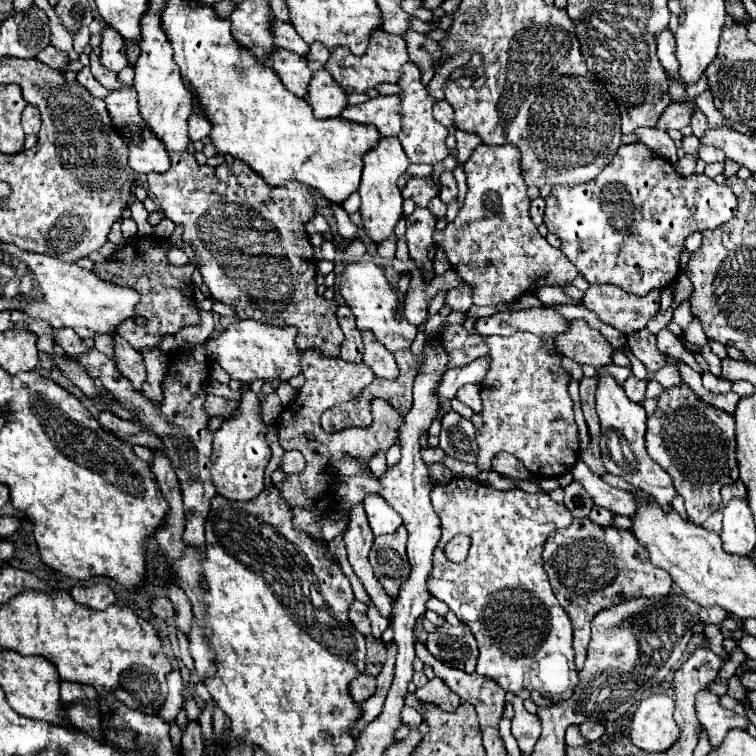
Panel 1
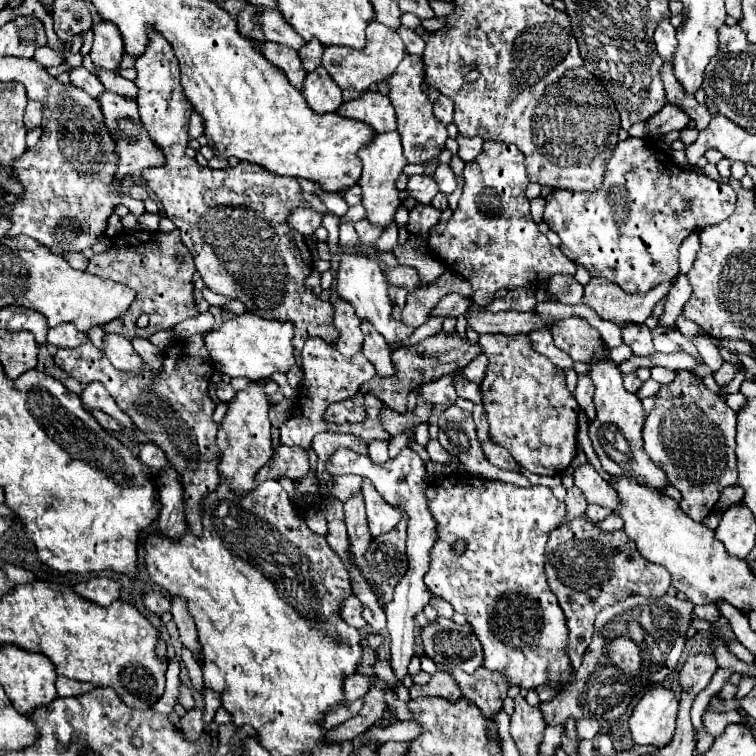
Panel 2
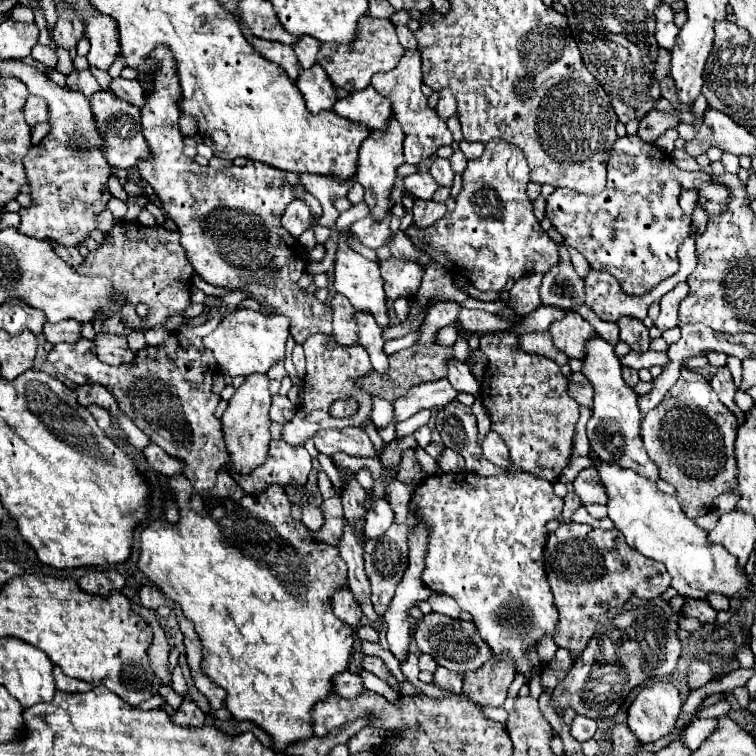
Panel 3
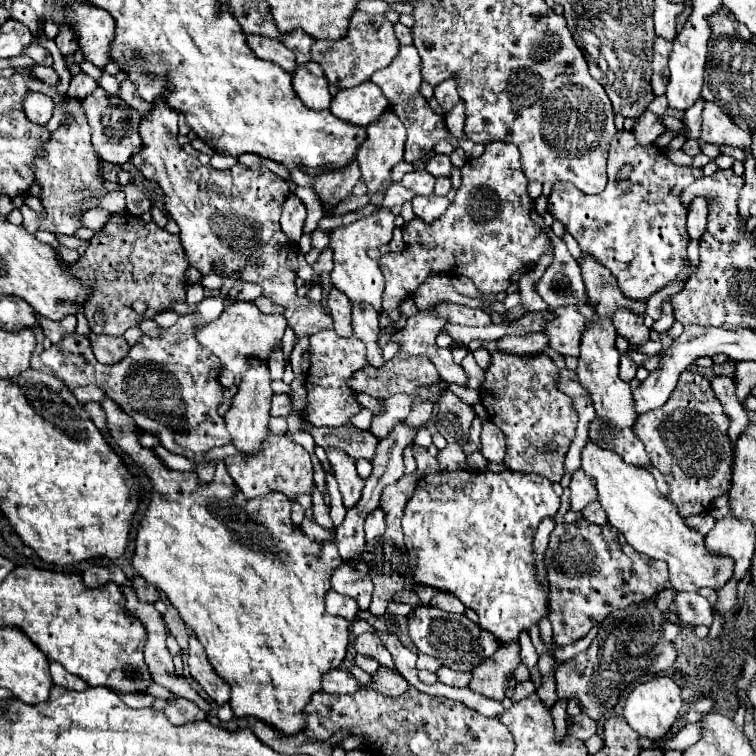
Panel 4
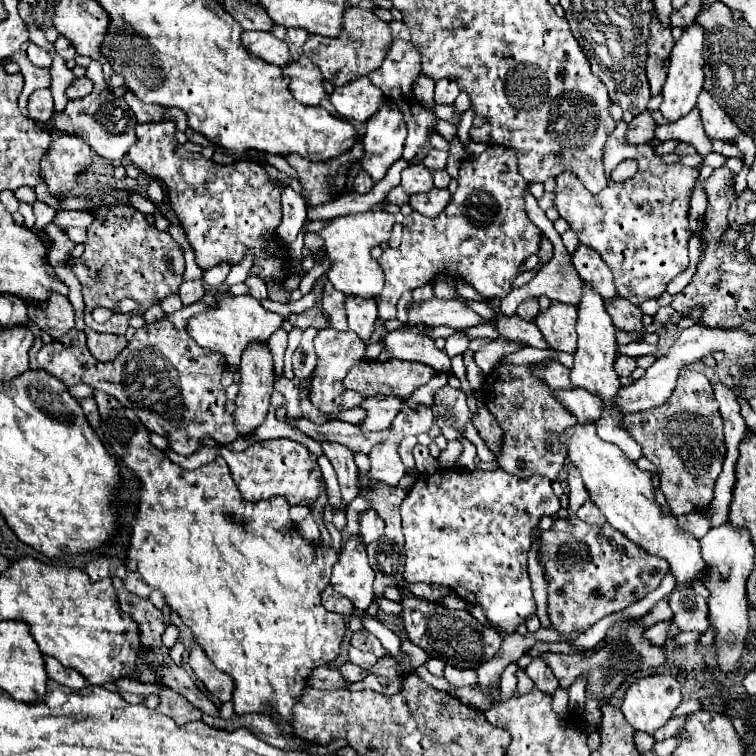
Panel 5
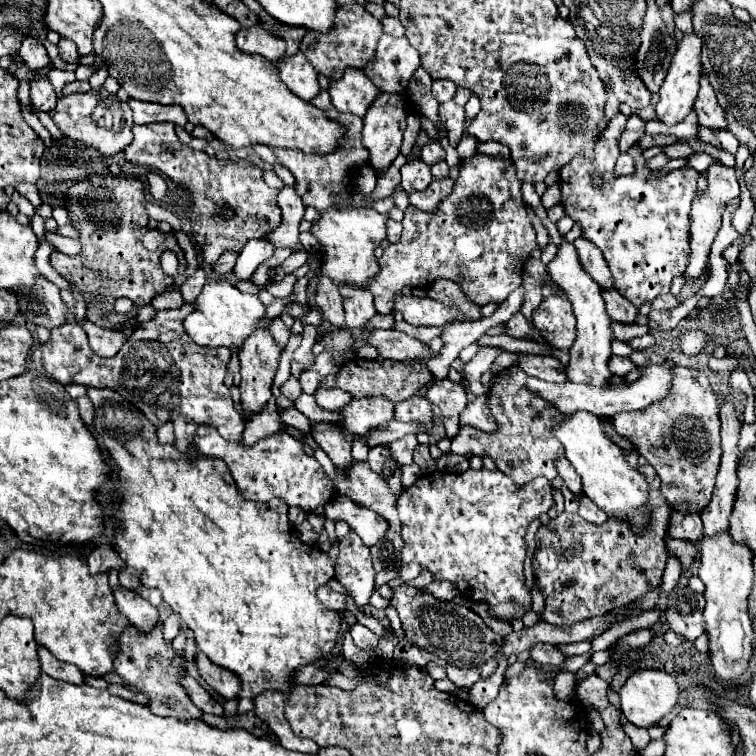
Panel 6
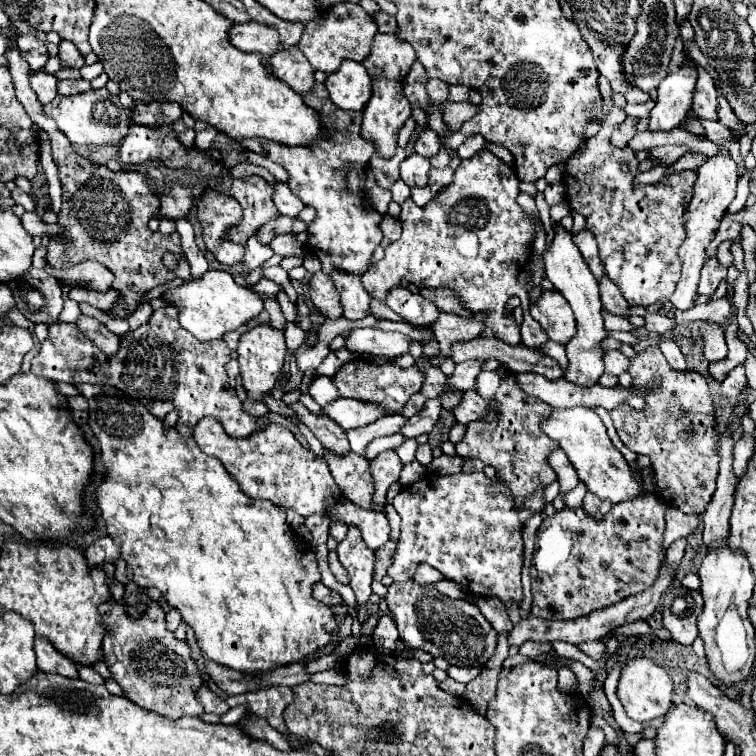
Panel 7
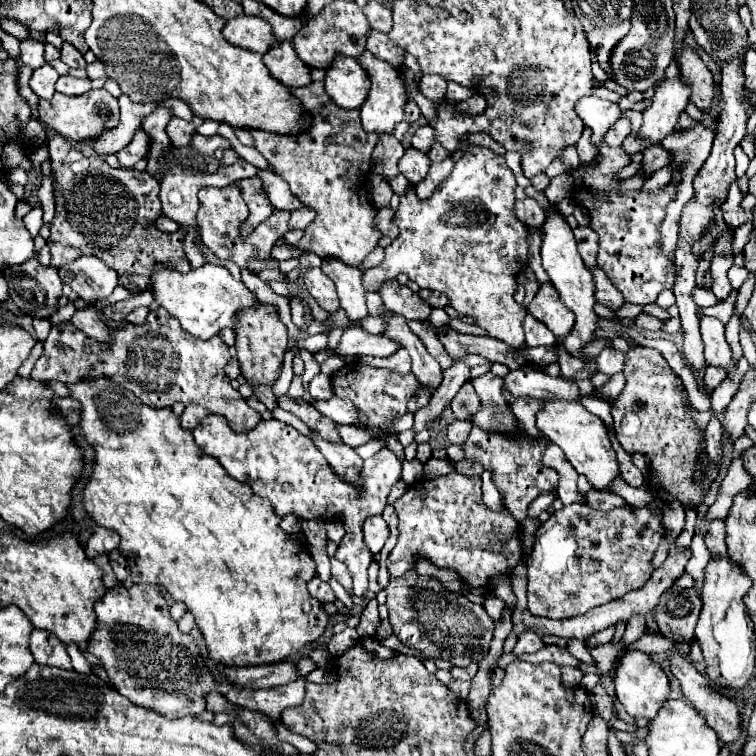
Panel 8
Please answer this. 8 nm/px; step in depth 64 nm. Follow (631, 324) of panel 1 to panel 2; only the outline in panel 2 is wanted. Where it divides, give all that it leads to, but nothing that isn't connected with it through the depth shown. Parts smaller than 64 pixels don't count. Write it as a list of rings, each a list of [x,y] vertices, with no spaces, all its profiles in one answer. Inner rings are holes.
[[[592,278],[584,288],[582,302],[598,312],[602,320],[614,322],[620,328],[626,324],[644,324],[652,316],[656,302],[660,302],[672,284],[658,284],[644,296],[620,292],[620,286],[608,280]]]

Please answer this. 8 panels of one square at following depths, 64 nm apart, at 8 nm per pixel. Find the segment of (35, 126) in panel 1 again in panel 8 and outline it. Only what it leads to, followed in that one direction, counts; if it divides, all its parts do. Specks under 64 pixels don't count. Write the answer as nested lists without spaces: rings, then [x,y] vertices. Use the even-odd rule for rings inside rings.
[[[44,64],[40,68],[36,68],[32,72],[32,78],[30,78],[30,88],[42,98],[42,100],[50,100],[54,96],[54,84],[58,80],[58,72],[50,66],[50,64]]]

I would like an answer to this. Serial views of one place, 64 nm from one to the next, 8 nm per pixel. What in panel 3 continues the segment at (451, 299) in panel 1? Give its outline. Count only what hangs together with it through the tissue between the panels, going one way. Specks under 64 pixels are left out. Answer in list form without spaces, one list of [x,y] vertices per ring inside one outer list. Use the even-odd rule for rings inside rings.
[[[436,302],[434,306],[428,308],[428,314],[426,314],[426,320],[422,322],[420,326],[420,340],[418,344],[432,344],[432,340],[436,338],[436,332],[450,324],[450,322],[456,322],[458,314],[460,314],[460,304],[456,302]]]

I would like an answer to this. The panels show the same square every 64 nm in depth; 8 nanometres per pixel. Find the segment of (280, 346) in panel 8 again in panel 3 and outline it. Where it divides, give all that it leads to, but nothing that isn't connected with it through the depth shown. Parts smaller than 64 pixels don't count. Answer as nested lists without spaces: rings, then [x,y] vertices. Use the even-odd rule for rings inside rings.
[[[248,376],[246,382],[234,392],[234,396],[228,402],[228,408],[222,416],[222,434],[224,444],[228,450],[228,470],[234,470],[236,474],[248,474],[262,466],[268,456],[270,446],[270,390],[268,390],[268,376]]]

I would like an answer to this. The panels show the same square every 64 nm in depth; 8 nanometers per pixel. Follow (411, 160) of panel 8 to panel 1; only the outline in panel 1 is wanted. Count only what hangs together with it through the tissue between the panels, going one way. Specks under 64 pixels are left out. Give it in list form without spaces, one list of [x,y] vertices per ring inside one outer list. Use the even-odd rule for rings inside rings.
[[[410,178],[402,188],[402,196],[410,198],[420,208],[426,208],[428,202],[438,196],[438,186],[432,178]]]

